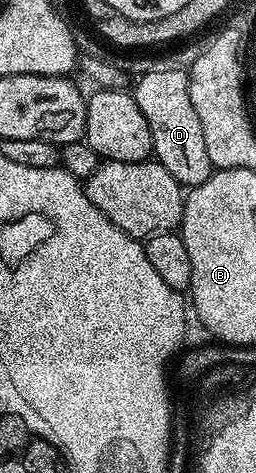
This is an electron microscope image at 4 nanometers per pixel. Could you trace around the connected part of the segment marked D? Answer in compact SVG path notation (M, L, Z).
M183 69L181 70L148 70L136 82L136 90L134 89L134 97L138 108L142 108L142 116L146 116L146 124L150 124L150 136L152 137L152 152L155 161L162 164L162 168L166 168L166 172L170 172L170 176L174 176L174 180L180 182L181 187L191 188L202 184L214 172L212 161L210 160L210 152L206 152L206 140L202 136L202 123L198 121L198 112L194 112L194 103L190 100L190 88L188 87L188 75Z

